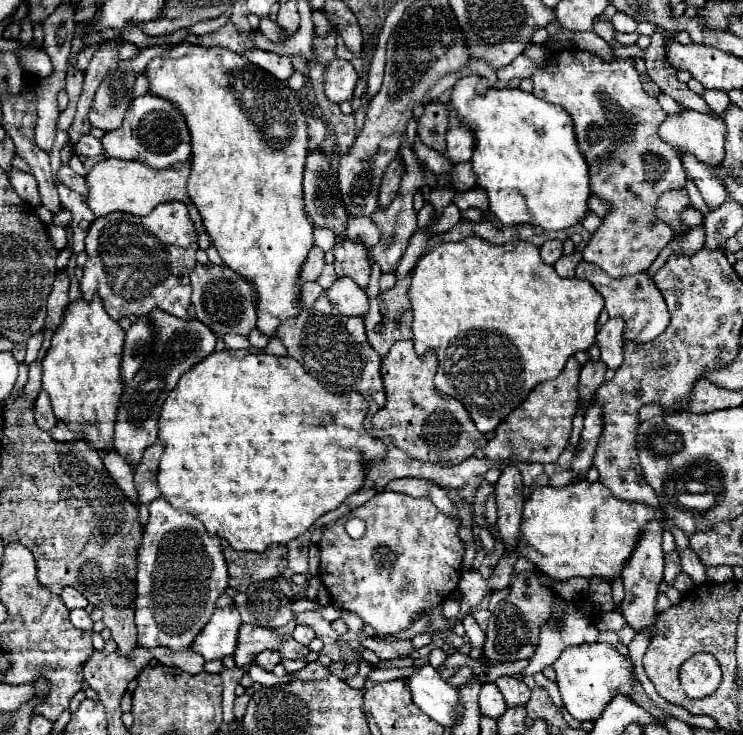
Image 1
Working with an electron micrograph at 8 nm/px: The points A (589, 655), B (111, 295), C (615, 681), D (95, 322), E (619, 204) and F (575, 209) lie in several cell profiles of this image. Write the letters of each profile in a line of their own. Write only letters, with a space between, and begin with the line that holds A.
A C
B
D
E
F

